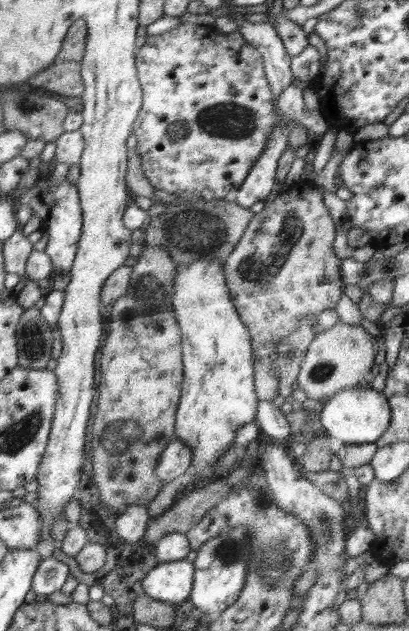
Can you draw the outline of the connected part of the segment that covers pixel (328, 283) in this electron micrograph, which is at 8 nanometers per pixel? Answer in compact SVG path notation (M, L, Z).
M312 178L301 179L271 202L265 201L263 210L254 214L234 252L224 262L232 303L236 302L236 310L240 310L240 319L248 322L248 331L252 330L251 342L256 342L255 391L259 400L273 401L278 396L279 382L272 369L275 346L288 338L304 318L314 320L324 310L336 311L336 306L344 302L346 286L349 286L342 282L341 258L334 252L334 242L340 236L340 222L336 222L336 214L332 214L332 206L328 206L328 194L320 187Z

